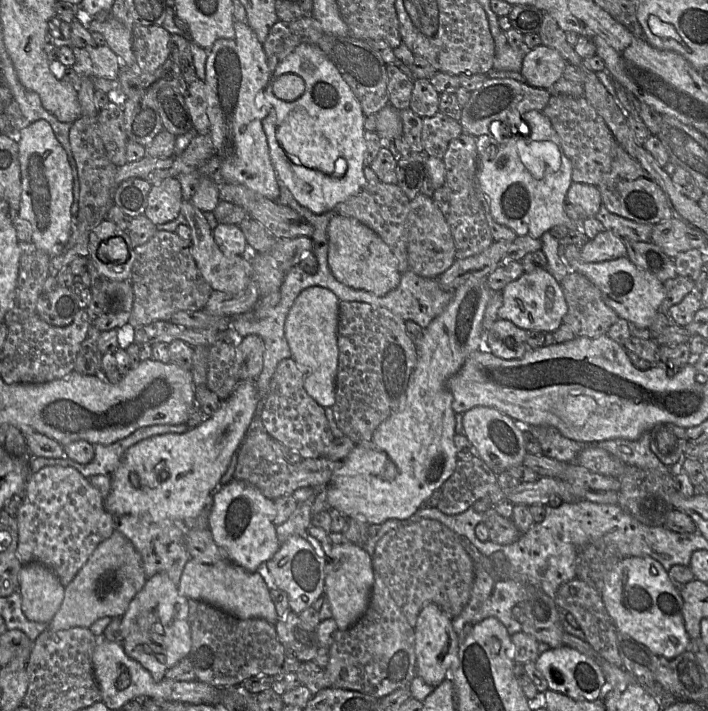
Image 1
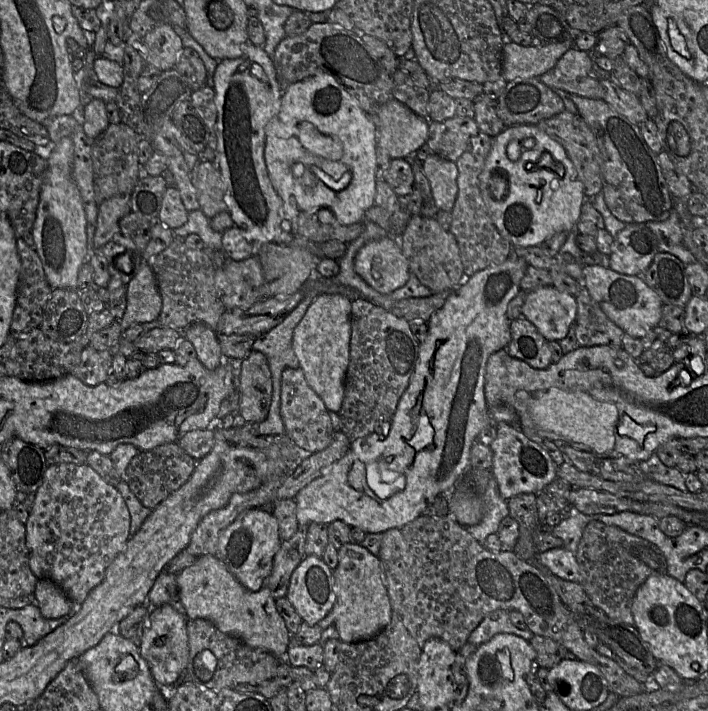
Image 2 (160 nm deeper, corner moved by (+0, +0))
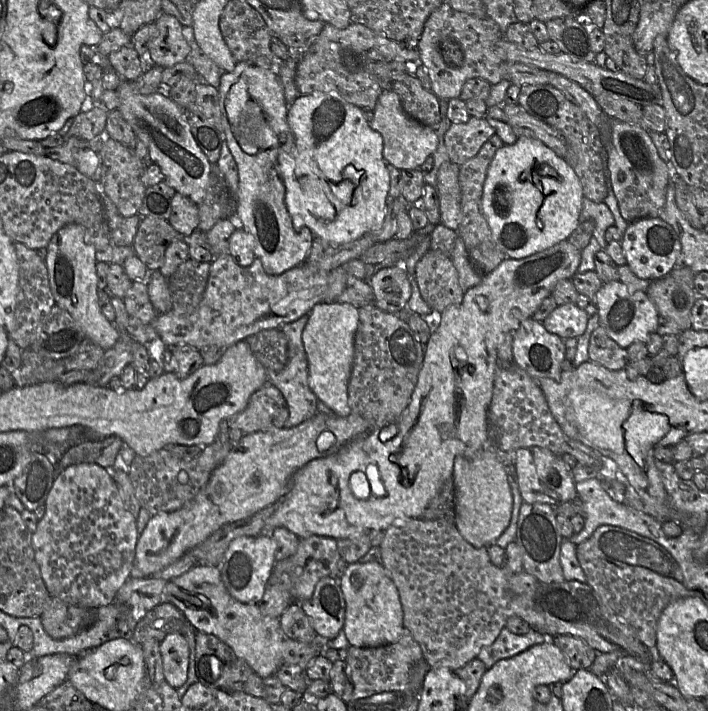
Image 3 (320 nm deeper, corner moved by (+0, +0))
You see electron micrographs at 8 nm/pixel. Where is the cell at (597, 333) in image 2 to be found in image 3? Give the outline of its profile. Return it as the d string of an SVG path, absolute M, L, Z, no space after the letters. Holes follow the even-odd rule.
M602 325L591 333L588 354L592 362L609 370L625 369L628 364L627 350L612 340Z

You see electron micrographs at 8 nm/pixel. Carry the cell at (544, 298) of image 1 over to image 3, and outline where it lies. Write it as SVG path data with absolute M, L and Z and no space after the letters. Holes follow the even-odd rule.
M574 303L558 305L542 321L545 329L563 340L578 338L587 328L589 315Z

